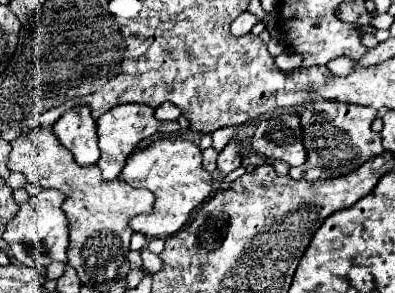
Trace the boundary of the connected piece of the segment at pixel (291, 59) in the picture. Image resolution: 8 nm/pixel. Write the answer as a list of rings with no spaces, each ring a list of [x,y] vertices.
[[[289,49],[284,50],[283,53],[275,58],[276,67],[286,72],[300,67],[301,63],[301,55],[293,53],[293,51],[289,51]]]

